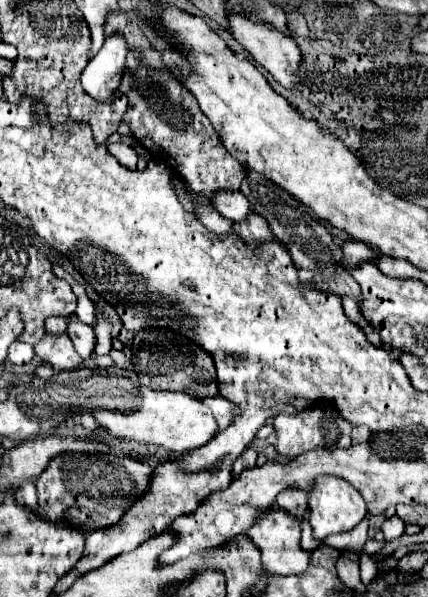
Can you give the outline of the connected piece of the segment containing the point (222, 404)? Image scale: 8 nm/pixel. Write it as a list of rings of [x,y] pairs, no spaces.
[[[220,396],[202,398],[202,402],[212,408],[214,418],[222,430],[232,424],[232,418],[236,418],[236,414],[240,414],[240,410],[236,410],[236,406],[232,406],[232,402],[228,402],[226,398],[220,398]]]

